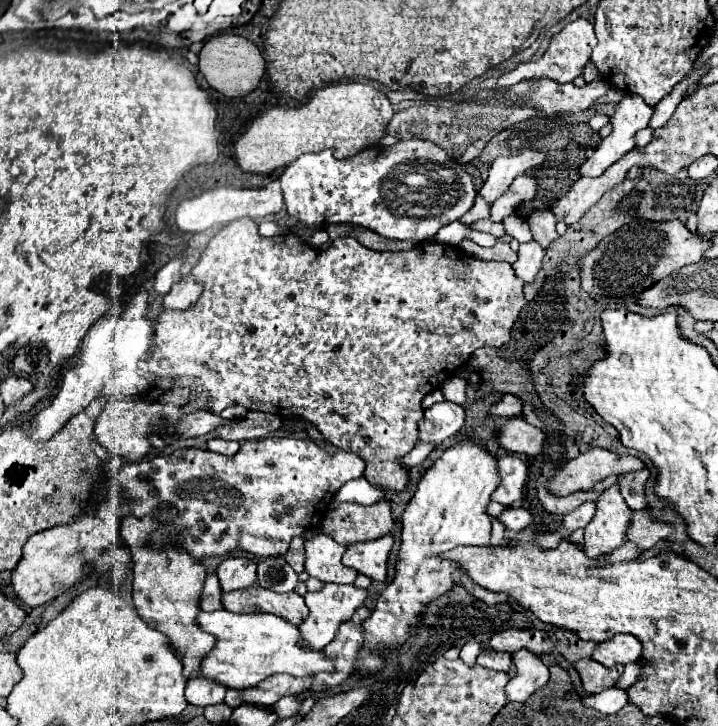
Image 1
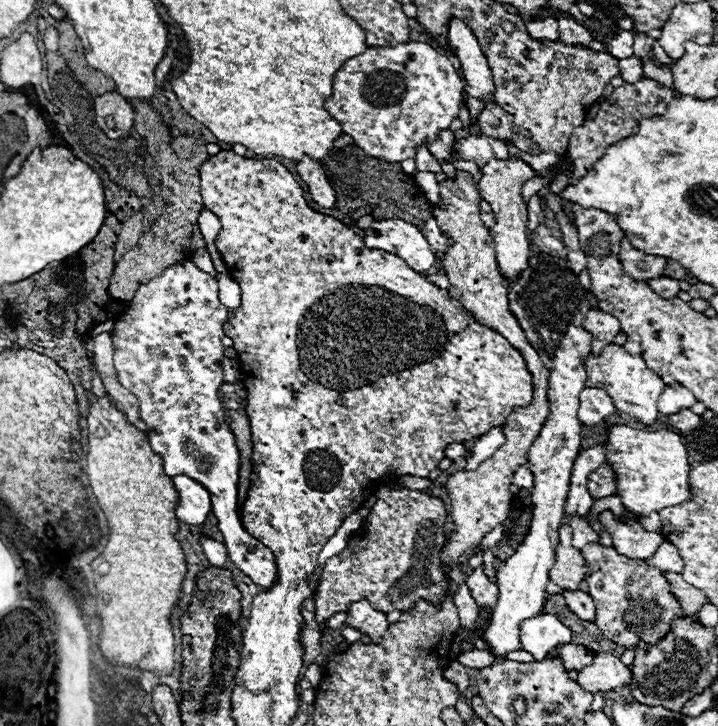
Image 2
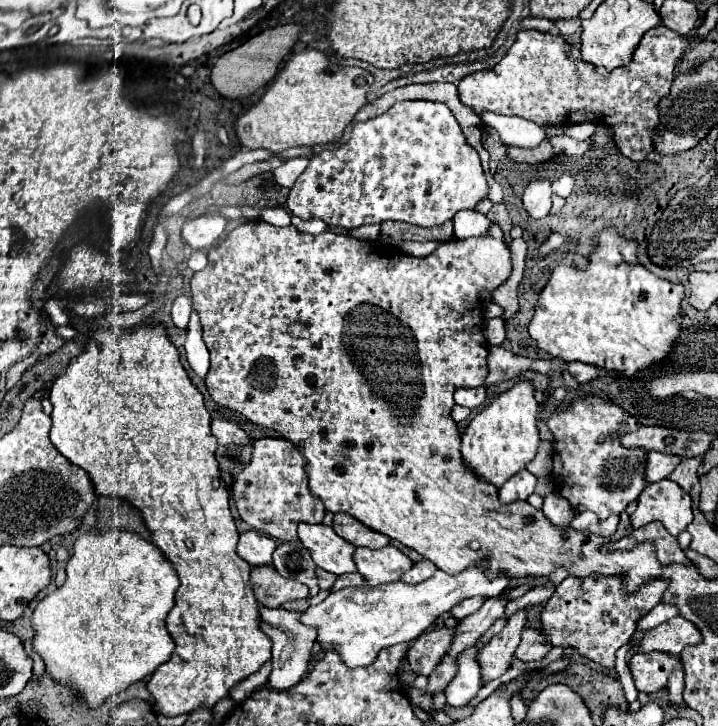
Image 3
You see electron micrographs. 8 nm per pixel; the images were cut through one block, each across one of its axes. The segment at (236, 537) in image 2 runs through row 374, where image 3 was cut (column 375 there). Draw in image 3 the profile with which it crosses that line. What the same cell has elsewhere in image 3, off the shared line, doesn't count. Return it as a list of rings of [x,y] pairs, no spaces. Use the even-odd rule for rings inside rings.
[[[404,100],[404,102],[396,102],[386,114],[380,114],[376,118],[370,118],[366,122],[360,122],[354,126],[352,130],[352,138],[350,142],[346,142],[344,146],[340,146],[338,150],[324,150],[320,152],[318,156],[314,156],[310,162],[308,162],[308,168],[298,176],[296,184],[292,186],[290,194],[288,194],[288,210],[294,214],[294,216],[300,216],[304,220],[308,218],[320,218],[324,220],[326,224],[330,226],[340,226],[340,228],[356,228],[356,226],[362,226],[362,224],[374,224],[374,222],[384,222],[384,220],[400,220],[400,222],[408,222],[408,224],[416,224],[416,226],[424,226],[424,228],[430,228],[430,226],[440,226],[444,224],[446,220],[452,220],[456,212],[460,210],[474,210],[476,204],[480,200],[484,200],[488,196],[488,182],[484,178],[484,170],[482,170],[482,164],[480,164],[480,156],[478,152],[466,142],[460,126],[456,124],[456,118],[452,116],[452,112],[448,110],[446,104],[440,104],[440,102],[426,102],[426,100]]]

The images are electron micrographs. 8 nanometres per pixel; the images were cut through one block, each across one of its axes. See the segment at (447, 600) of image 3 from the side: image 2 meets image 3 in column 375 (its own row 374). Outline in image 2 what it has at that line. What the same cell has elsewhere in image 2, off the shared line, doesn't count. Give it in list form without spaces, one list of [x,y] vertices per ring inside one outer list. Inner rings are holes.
[[[610,344],[602,350],[600,356],[590,354],[586,358],[586,372],[588,372],[586,386],[602,388],[602,390],[610,392],[610,398],[614,400],[614,406],[618,408],[618,412],[630,414],[632,418],[640,420],[642,424],[656,422],[656,418],[660,414],[658,412],[658,398],[660,398],[662,390],[666,388],[666,384],[662,382],[660,374],[650,370],[640,356],[626,352],[624,348],[620,348],[616,344]]]

